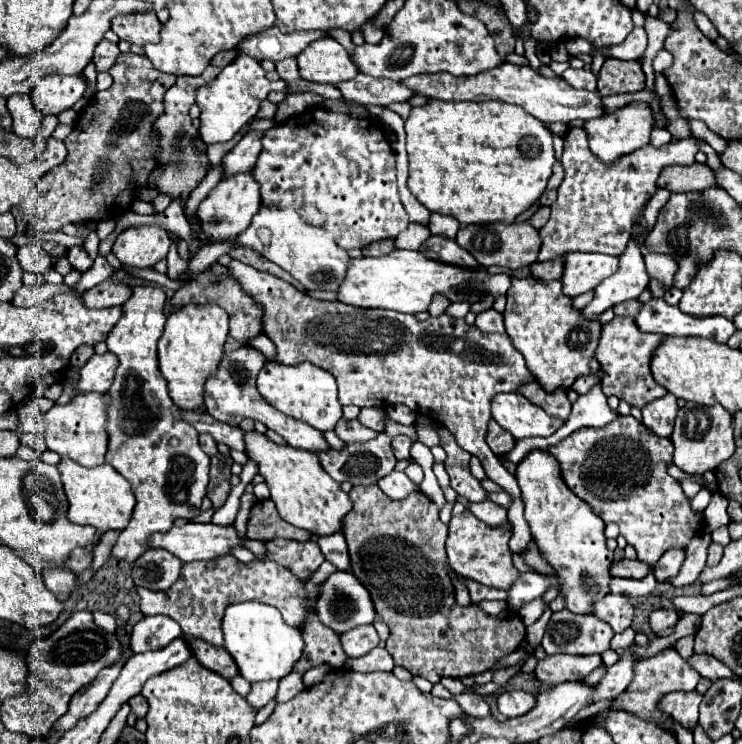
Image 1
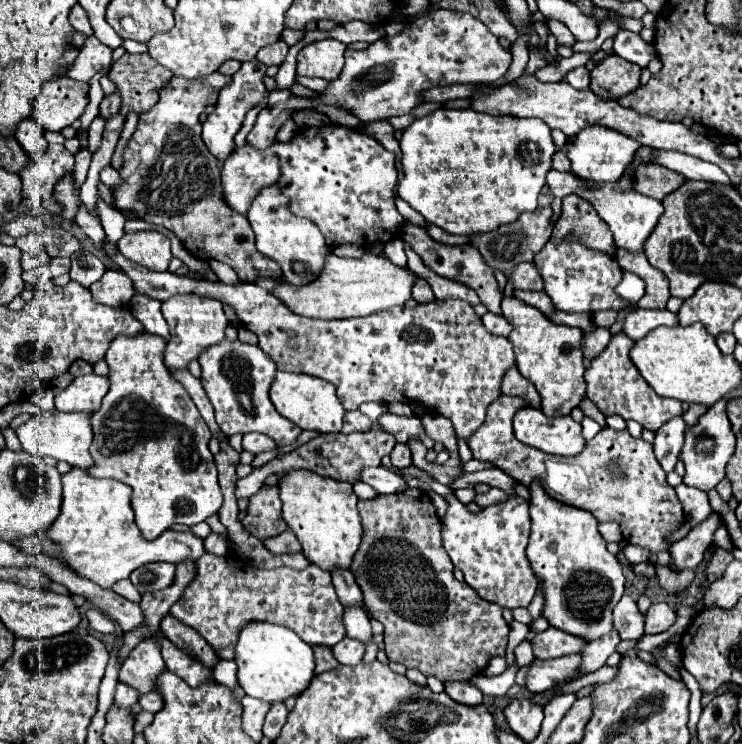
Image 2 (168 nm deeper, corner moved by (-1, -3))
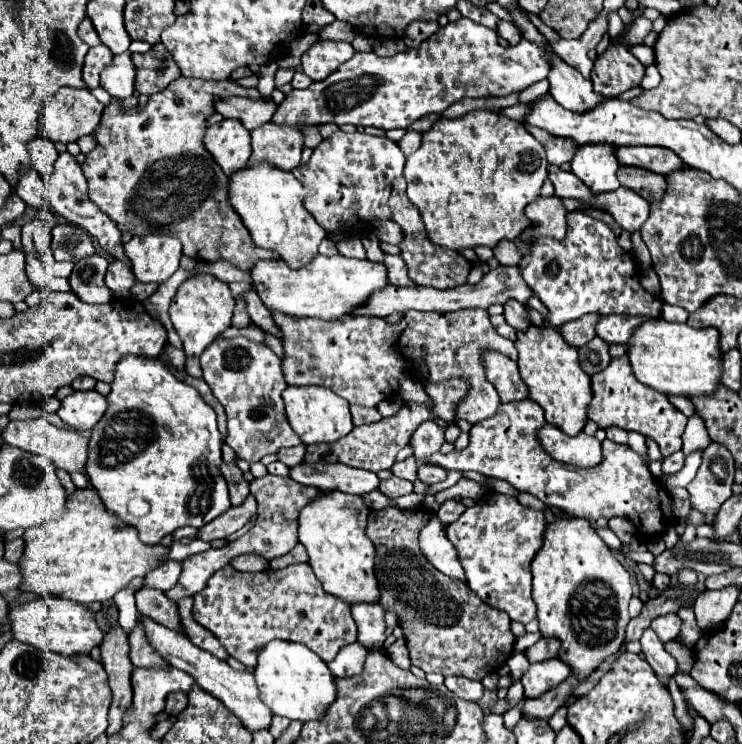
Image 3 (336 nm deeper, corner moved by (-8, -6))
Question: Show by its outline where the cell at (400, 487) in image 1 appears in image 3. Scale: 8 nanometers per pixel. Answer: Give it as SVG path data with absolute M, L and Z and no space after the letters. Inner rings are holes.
M342 463L296 465L290 469L290 477L302 485L312 485L320 491L338 489L352 495L364 495L380 487L380 477L376 473L346 467Z

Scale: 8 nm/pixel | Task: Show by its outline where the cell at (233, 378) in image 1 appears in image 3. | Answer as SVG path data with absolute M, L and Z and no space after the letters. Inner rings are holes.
M244 337L218 339L206 347L200 355L200 363L204 381L210 385L214 397L224 405L228 417L226 443L236 451L238 459L254 463L280 447L302 443L284 415L282 391L286 389L286 379L280 369L280 357L270 347L264 343L252 343Z

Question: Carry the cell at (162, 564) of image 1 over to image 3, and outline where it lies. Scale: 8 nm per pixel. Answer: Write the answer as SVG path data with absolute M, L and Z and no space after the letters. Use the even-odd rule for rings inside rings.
M166 561L166 563L162 563L158 569L150 571L150 573L144 577L144 587L168 591L170 587L176 585L178 577L180 577L180 563L178 563L178 561Z

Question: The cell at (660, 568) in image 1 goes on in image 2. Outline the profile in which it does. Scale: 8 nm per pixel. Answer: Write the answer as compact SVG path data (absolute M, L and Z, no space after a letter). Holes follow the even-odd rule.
M711 512L703 522L699 522L695 528L691 528L691 532L683 540L675 542L669 548L673 562L677 564L679 570L697 568L703 562L703 554L713 544L713 534L719 526L721 526L721 516Z

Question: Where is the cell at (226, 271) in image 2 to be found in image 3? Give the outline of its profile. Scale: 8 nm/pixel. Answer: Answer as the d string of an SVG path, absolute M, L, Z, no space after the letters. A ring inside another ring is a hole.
M248 289L248 291L242 293L242 299L246 301L246 311L248 311L250 319L254 321L254 325L258 325L258 327L262 327L264 331L280 337L278 327L274 325L274 321L272 321L272 317L270 317L270 311L260 303L258 293L256 293L254 289Z

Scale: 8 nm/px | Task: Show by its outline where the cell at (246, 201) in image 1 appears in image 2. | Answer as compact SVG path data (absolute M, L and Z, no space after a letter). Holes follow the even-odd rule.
M245 144L241 148L237 148L221 166L221 178L223 178L223 198L227 200L227 204L231 208L235 208L235 212L247 214L247 208L251 206L251 200L255 198L255 194L259 194L259 188L265 188L269 184L275 184L281 176L279 170L279 156L271 150L271 148L263 148L257 150L251 144Z

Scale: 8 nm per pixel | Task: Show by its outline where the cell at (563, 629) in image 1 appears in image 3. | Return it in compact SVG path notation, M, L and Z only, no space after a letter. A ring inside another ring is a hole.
M542 637L536 645L526 649L526 657L530 663L538 663L538 661L546 661L546 659L554 659L558 657L560 651L560 641L554 637Z

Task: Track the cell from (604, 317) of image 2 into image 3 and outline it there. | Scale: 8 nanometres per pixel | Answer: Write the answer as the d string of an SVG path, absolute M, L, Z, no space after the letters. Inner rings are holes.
M584 315L582 319L574 319L574 323L566 323L560 327L560 333L564 335L566 343L574 347L586 345L592 337L596 337L594 323L598 323L600 315Z

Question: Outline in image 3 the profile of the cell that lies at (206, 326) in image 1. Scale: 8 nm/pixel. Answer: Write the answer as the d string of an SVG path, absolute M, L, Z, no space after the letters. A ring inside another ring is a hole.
M208 273L192 275L178 287L178 293L170 305L170 319L182 339L182 349L186 357L200 357L202 351L230 327L234 305L236 301L228 285Z

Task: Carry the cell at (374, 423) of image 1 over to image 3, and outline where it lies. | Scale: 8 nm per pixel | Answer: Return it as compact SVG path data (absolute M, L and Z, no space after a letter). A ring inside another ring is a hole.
M434 421L420 423L414 435L410 437L410 447L418 463L426 463L444 443L444 427L438 427Z

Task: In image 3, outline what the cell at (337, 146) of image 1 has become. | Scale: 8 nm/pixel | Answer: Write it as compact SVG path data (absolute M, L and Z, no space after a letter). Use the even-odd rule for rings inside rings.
M336 131L312 151L308 163L298 165L292 173L306 189L304 207L318 225L340 237L366 237L372 233L374 219L390 219L388 197L392 183L402 177L404 161L398 143L388 137Z

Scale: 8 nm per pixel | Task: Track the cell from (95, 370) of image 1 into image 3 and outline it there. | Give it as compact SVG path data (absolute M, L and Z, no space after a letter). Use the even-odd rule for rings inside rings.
M96 389L74 391L62 401L58 415L66 425L72 425L80 431L90 431L106 413L106 407L108 407L106 397Z

